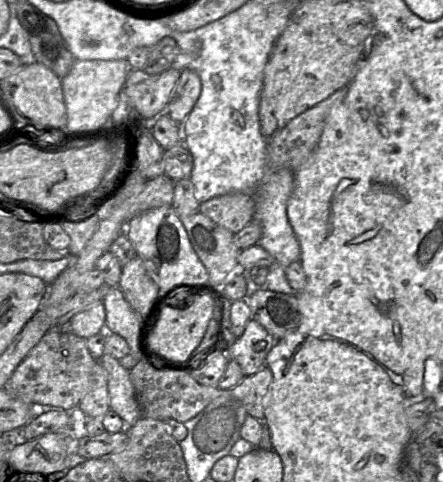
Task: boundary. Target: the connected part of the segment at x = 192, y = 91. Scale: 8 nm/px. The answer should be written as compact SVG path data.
M191 69L182 70L164 113L177 123L185 121L201 93L201 80Z

